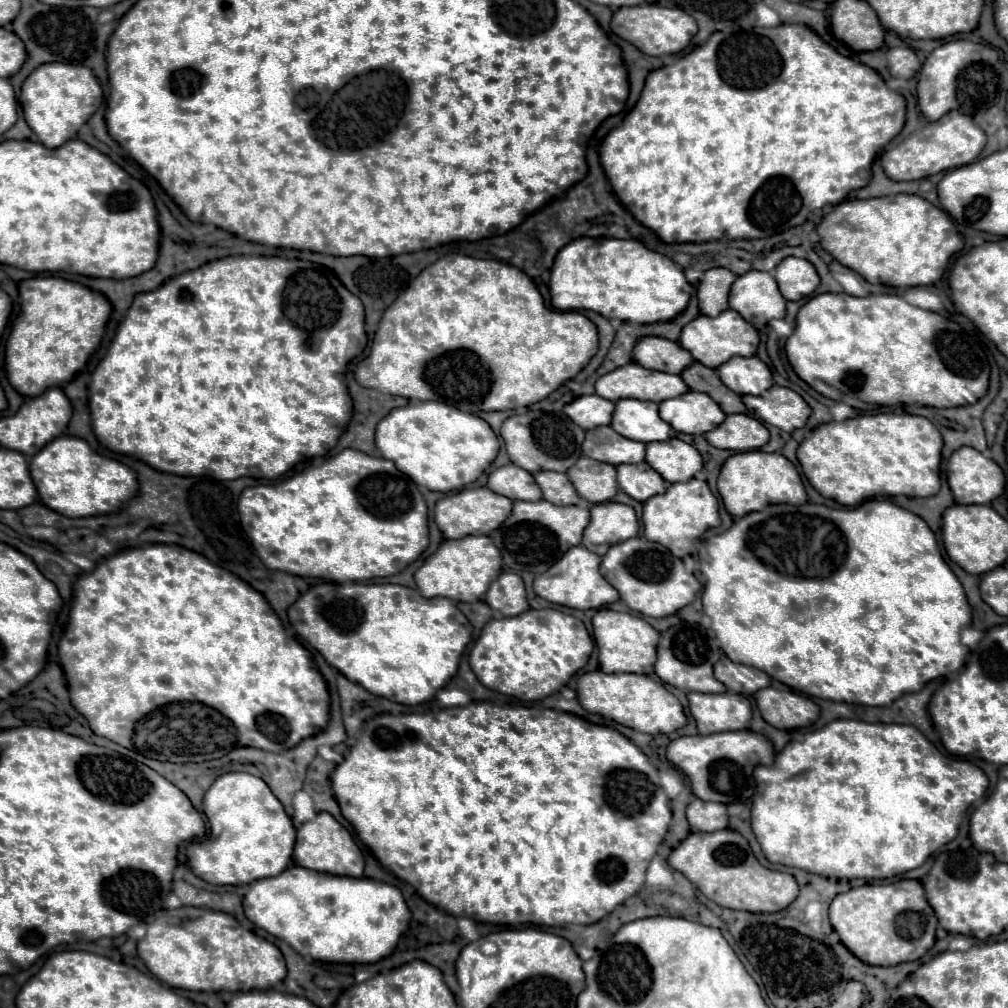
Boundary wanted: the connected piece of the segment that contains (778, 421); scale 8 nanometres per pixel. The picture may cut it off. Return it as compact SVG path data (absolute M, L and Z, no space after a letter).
M772 386L760 396L742 396L742 402L752 416L756 414L758 420L786 432L802 428L812 414L810 406L794 390L782 386Z

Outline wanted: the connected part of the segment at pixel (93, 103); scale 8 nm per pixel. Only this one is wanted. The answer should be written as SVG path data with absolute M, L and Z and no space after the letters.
M50 62L38 66L22 84L20 104L28 126L36 132L46 148L58 148L74 138L80 126L98 110L102 102L102 88L86 66Z

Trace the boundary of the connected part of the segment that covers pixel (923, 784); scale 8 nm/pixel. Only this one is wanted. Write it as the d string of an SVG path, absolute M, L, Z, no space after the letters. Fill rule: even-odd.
M832 720L824 728L804 734L804 740L792 740L784 746L782 752L776 754L772 766L756 766L754 768L754 780L756 790L752 798L752 810L750 810L750 826L752 832L766 856L772 864L784 864L802 868L806 872L826 876L826 878L894 878L898 874L904 874L908 870L914 870L922 866L932 852L936 852L940 846L952 842L958 834L960 820L964 812L970 808L972 802L980 800L988 788L986 774L972 762L962 758L944 756L932 742L926 740L926 736L908 724L868 724L862 720Z

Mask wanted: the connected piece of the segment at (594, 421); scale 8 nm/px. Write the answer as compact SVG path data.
M596 394L592 396L578 396L570 404L564 406L564 412L570 416L570 420L584 430L596 428L596 426L606 426L612 420L614 412L614 402L600 398Z

